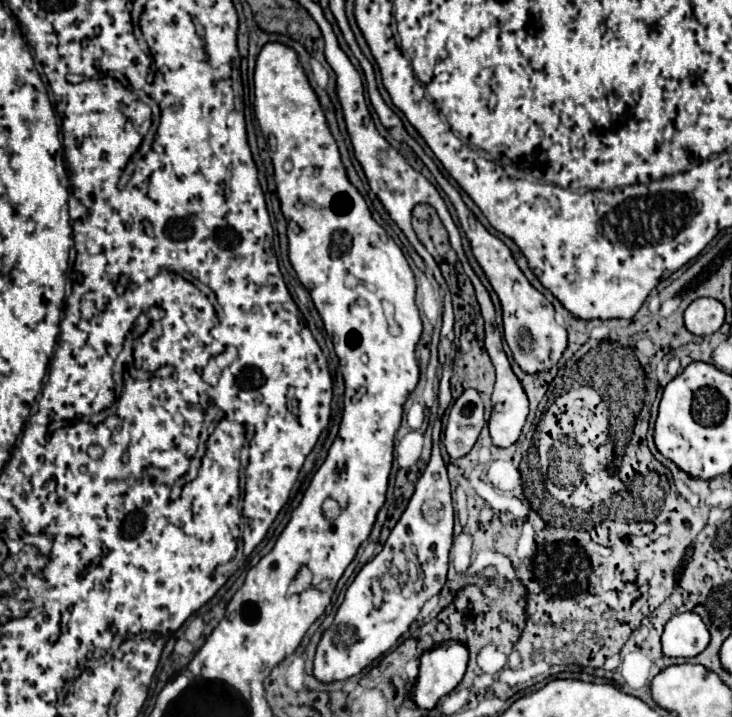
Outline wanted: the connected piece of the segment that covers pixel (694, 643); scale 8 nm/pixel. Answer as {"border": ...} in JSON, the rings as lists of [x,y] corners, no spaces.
{"border":[[[682,612],[668,620],[662,634],[662,652],[666,656],[690,658],[710,644],[710,632],[696,612]]]}

